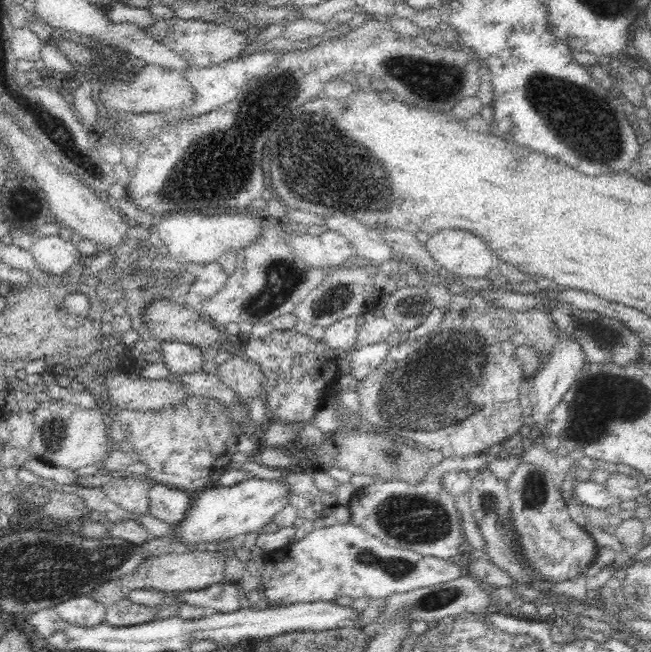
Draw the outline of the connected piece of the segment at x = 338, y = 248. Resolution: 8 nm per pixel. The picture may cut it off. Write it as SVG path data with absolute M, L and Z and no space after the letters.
M324 229L318 235L312 236L303 233L301 237L291 238L288 248L294 251L310 266L341 266L351 255L358 251L351 245L346 248L345 243L350 243L343 235Z

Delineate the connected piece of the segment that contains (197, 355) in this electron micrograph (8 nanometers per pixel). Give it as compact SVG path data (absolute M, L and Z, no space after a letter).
M180 341L162 343L162 362L170 373L186 376L202 372L203 350Z

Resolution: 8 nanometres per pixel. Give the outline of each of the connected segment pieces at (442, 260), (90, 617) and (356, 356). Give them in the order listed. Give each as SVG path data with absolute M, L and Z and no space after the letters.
M440 230L425 247L437 265L462 278L485 278L499 267L494 249L468 230Z
M76 596L55 606L62 620L71 625L91 627L104 622L107 606L90 596Z
M388 341L362 346L353 352L353 358L346 369L351 372L354 379L361 381L386 361L390 348L391 344Z

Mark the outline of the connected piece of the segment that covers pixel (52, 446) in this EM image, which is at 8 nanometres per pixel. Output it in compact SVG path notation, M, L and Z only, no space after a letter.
M46 394L42 395L39 404L33 418L35 432L29 446L32 456L72 470L109 458L108 451L112 450L112 442L104 422L104 409L84 409Z

